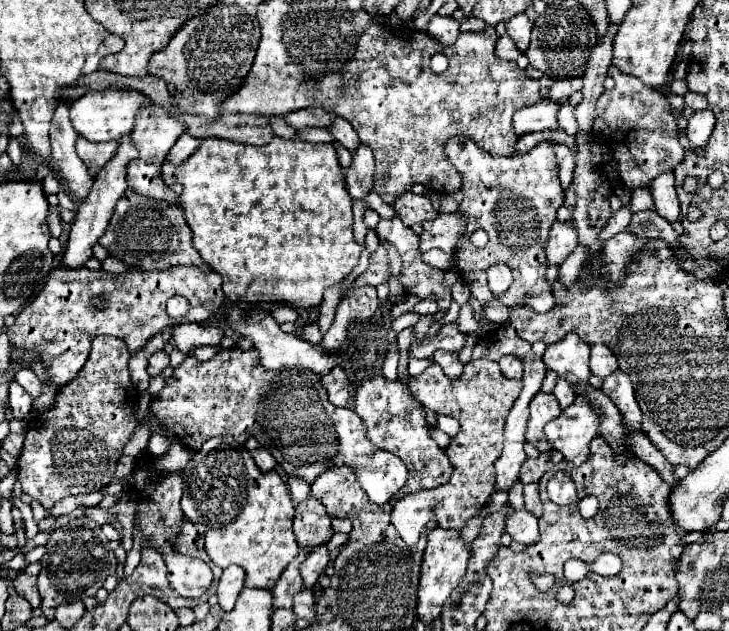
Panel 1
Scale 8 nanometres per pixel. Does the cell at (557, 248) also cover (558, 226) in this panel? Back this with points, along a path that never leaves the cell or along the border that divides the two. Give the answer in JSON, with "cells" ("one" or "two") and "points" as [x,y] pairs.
{"cells":"one","points":[[561,237]]}

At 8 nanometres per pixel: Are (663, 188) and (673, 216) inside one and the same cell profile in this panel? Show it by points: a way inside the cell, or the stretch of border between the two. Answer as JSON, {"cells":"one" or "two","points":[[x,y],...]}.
{"cells":"one","points":[[664,202]]}

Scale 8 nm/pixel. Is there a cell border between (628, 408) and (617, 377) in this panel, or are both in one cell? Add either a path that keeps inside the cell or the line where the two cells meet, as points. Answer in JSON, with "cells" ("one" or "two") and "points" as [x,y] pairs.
{"cells":"one","points":[[624,390]]}

